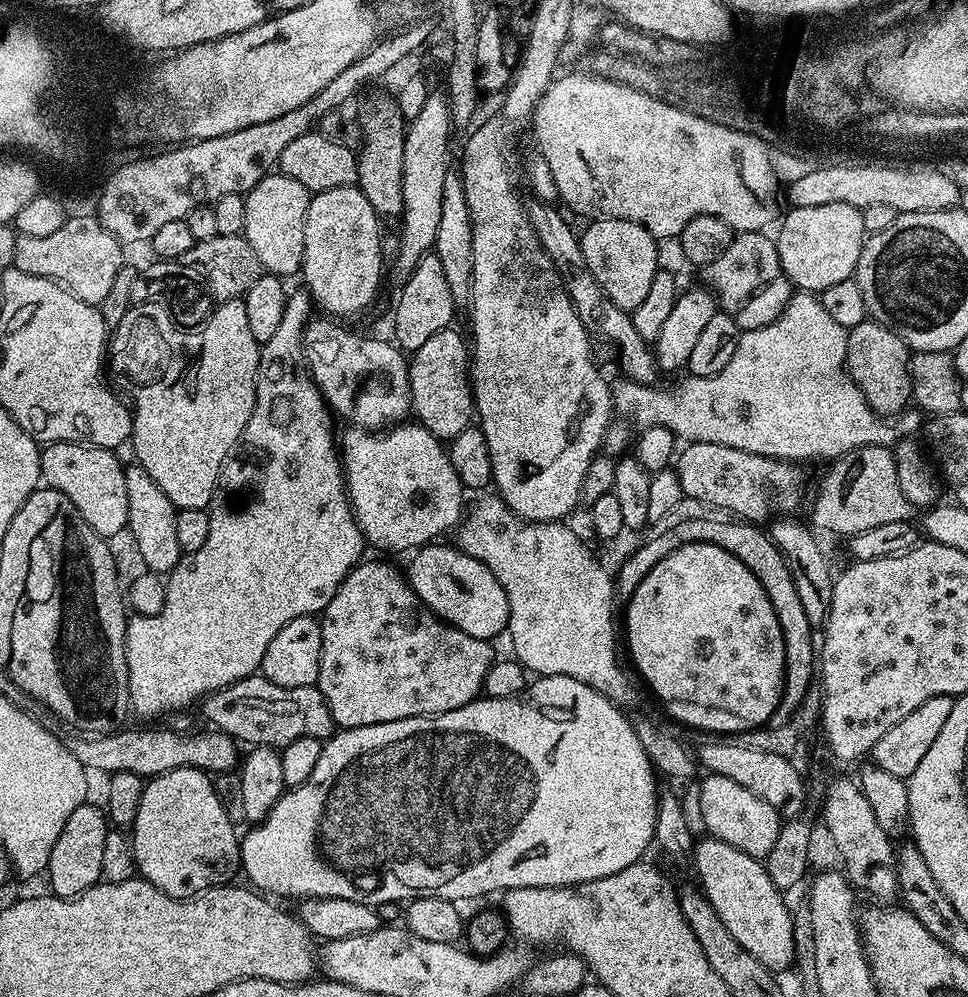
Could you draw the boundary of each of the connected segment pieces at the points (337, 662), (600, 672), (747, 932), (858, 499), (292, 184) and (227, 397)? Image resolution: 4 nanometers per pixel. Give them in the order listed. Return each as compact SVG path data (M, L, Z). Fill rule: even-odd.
M367 560L349 572L319 617L322 658L316 684L330 706L333 725L343 730L411 716L437 716L477 699L494 659L493 645L439 620L420 602L401 569L384 560Z
M499 495L484 496L467 509L455 529L455 543L460 551L482 562L506 590L508 626L506 636L512 639L511 655L537 677L565 676L574 678L594 691L601 692L617 706L632 704L636 692L626 673L616 661L616 628L612 625L614 576L592 557L592 552L567 528L564 522L533 522L524 520Z
M700 838L696 841L692 864L700 875L698 884L704 897L710 906L714 906L714 914L722 918L726 930L730 930L730 935L740 943L742 950L750 950L750 954L773 973L791 969L795 950L790 904L784 901L787 900L785 893L770 882L770 874L766 874L763 863L721 840Z
M883 444L862 446L831 461L825 468L828 469L812 500L810 519L811 527L821 533L833 532L836 536L847 538L862 534L862 530L871 530L873 526L883 526L886 522L908 520L914 512L914 507L898 484L898 470L895 469L891 447Z
M283 174L264 176L244 196L246 222L242 235L254 254L258 254L258 262L265 273L289 278L303 269L304 231L309 199L310 193L302 186L302 182Z
M243 299L224 301L227 308L220 309L214 324L204 329L202 338L202 368L194 368L194 376L182 376L180 384L158 384L145 388L134 403L132 412L132 435L130 449L135 463L142 465L146 474L158 482L158 490L170 498L177 510L182 508L207 509L212 502L212 494L220 482L220 470L232 455L240 440L246 422L256 401L256 371L260 365L261 344L250 334L250 322L246 322L246 306Z

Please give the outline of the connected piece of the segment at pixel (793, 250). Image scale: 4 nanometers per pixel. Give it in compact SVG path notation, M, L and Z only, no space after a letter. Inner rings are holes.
M846 202L789 207L779 221L779 228L780 233L774 236L778 258L786 278L799 291L819 294L826 290L826 286L835 286L837 282L846 282L855 277L858 258L866 239L861 209Z

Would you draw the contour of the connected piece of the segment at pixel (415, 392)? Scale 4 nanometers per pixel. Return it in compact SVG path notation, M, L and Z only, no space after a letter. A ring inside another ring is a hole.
M449 326L438 330L438 334L432 335L423 346L411 353L408 366L410 378L410 394L412 395L412 412L415 419L430 434L434 434L441 442L451 442L462 430L466 430L474 420L474 401L472 398L472 382L470 379L470 348L464 340L455 332L455 327Z

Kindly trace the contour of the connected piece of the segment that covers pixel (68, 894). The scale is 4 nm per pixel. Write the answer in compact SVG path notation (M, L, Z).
M85 802L66 818L54 850L50 850L50 862L46 869L51 895L70 900L80 896L86 889L94 887L102 880L102 849L106 843L106 834L110 830L110 821L105 809L93 802Z

